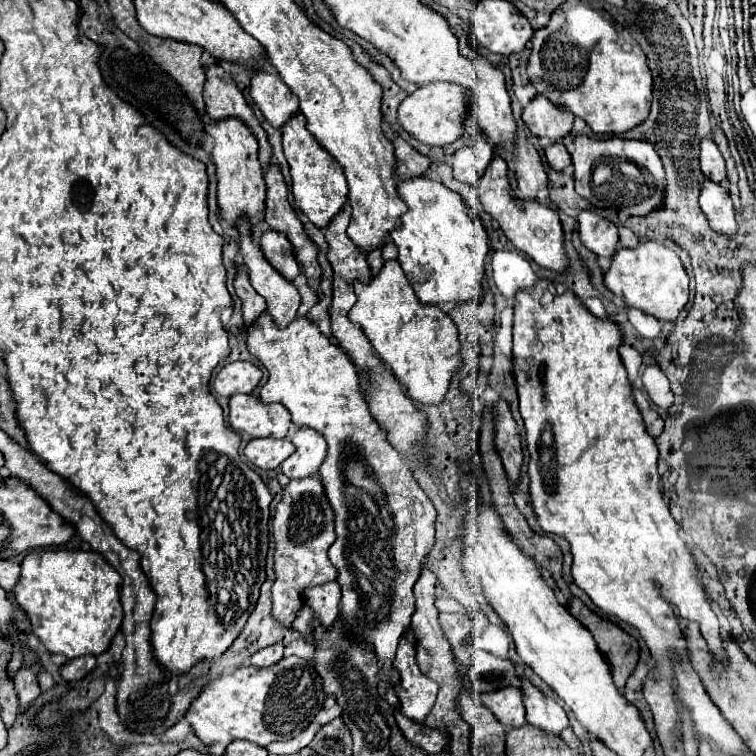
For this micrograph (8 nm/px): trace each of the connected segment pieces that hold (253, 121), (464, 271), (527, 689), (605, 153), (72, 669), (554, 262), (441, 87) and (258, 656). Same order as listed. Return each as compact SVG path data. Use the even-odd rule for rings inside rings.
M209 65L207 67L207 81L203 89L203 99L207 105L207 115L211 121L221 121L225 117L237 117L241 119L257 137L259 141L259 161L263 167L271 165L273 161L273 149L267 141L267 133L261 127L259 119L255 117L253 109L245 101L243 93L235 85L231 73L221 65Z
M425 175L411 177L409 181L401 181L397 185L397 193L407 203L411 211L407 211L401 217L401 225L391 231L391 239L395 241L399 249L399 263L409 279L409 283L415 289L415 295L423 303L431 305L445 305L445 303L463 303L481 299L481 281L485 275L485 257L489 253L489 237L485 233L485 227L481 223L475 225L475 221L467 215L467 205L463 197L449 187L445 187L441 181L429 179Z
M521 677L521 689L523 689L523 703L527 709L529 725L541 729L547 735L561 735L565 729L569 729L567 713L563 711L561 705L557 705L549 697L545 697L525 677Z
M577 135L573 141L573 153L569 155L565 145L555 141L545 147L547 163L553 169L563 171L567 165L575 165L575 189L581 197L589 199L595 207L615 207L623 209L629 215L647 215L657 209L663 201L665 191L665 171L663 163L649 141L635 139L589 139L585 135Z
M65 548L31 551L25 555L21 579L13 589L15 601L31 621L33 635L39 637L51 653L61 653L71 659L61 669L65 681L85 679L95 669L93 655L105 653L119 633L123 621L119 591L121 575L101 557L101 553Z
M495 157L495 161L491 161L489 169L485 171L485 175L479 181L479 199L481 199L483 209L499 223L499 227L503 229L507 239L521 253L529 255L537 265L541 265L547 271L555 271L557 275L567 275L569 257L565 251L565 239L563 239L563 229L561 229L557 211L553 211L537 201L529 201L529 203L517 201L517 197L509 185L505 159Z
M429 83L427 87L419 87L399 105L399 121L407 133L419 139L425 145L443 147L457 141L463 135L463 121L467 119L467 91L455 83Z
M275 643L271 647L265 647L263 651L257 651L251 657L251 665L255 665L255 667L271 667L281 657L283 657L283 645L281 643Z

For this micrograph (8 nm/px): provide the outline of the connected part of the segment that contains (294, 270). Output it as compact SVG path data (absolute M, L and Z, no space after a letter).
M265 231L261 235L261 251L265 255L265 259L289 281L293 281L301 269L295 261L295 253L293 247L289 243L289 239L283 233L275 233L275 231Z

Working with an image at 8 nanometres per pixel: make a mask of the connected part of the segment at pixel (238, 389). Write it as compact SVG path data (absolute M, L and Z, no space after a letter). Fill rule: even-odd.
M233 361L221 367L221 371L213 379L213 389L223 395L231 397L235 393L251 393L261 381L261 369L257 369L249 361Z

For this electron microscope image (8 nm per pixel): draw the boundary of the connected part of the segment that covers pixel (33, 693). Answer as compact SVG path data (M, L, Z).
M23 667L21 671L15 673L13 683L15 683L15 691L17 691L17 697L19 697L21 709L27 709L41 695L37 675L35 675L35 671L31 671L27 667Z

